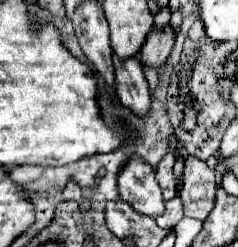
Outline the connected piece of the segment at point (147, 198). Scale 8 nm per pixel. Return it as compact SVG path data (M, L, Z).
M131 159L119 173L119 193L139 215L155 219L165 213L165 199L155 181L155 171L141 163L141 159Z

